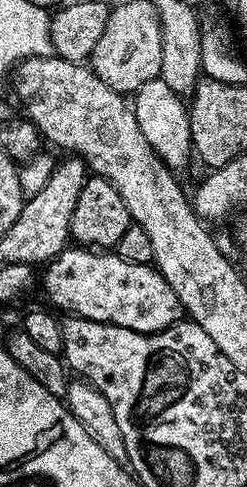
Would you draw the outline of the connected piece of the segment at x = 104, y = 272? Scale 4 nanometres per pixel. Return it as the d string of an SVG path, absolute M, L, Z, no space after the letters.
M70 245L55 259L45 264L44 271L46 271L46 276L43 279L41 276L40 287L42 283L47 297L50 298L49 306L59 312L66 311L62 313L73 313L80 319L111 323L120 325L124 329L139 331L142 335L153 335L155 331L166 331L173 327L184 315L182 303L172 291L172 285L164 281L157 267L148 263L132 265L132 261L124 261L117 253Z

